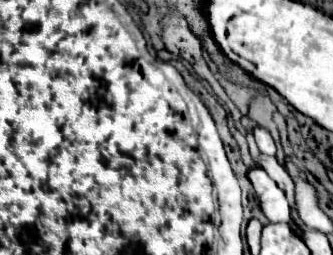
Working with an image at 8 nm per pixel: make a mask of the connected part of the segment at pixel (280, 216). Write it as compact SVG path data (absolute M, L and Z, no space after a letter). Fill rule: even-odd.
M252 168L248 172L248 178L254 184L254 190L256 190L256 196L258 196L258 202L266 220L290 224L292 210L284 192L276 186L276 182L262 168Z

